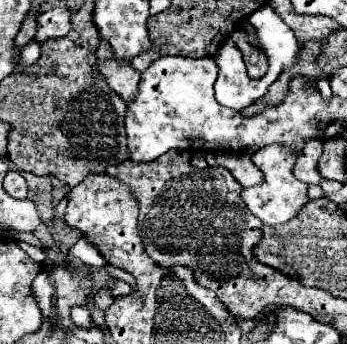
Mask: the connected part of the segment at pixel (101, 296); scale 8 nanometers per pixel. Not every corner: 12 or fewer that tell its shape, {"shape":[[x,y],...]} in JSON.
{"shape":[[108,286],[96,290],[92,302],[106,310],[114,302]]}

